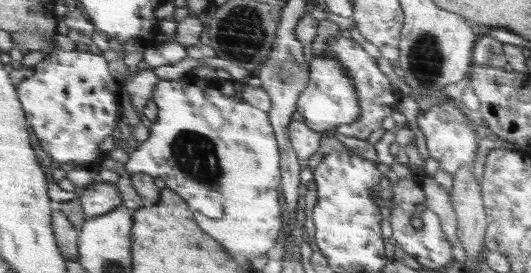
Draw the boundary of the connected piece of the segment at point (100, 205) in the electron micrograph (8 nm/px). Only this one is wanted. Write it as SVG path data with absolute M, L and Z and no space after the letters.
M98 182L95 186L90 186L82 195L88 219L108 214L124 204L122 192L115 184L116 182L109 184Z

